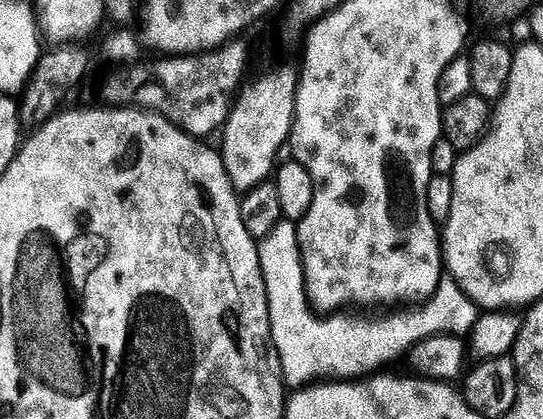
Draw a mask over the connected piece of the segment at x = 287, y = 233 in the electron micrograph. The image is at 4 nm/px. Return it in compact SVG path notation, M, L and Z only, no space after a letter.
M283 218L259 243L258 257L268 294L272 338L282 363L283 381L291 389L297 390L311 382L319 381L321 378L353 380L365 377L367 374L381 369L378 368L381 364L396 359L401 352L402 355L409 353L415 341L418 340L418 332L422 332L422 328L418 328L418 320L406 320L406 316L402 316L402 320L398 320L398 316L395 314L394 320L387 320L384 314L345 316L345 311L342 310L335 311L333 314L319 314L306 297L302 251L298 241L298 225L295 221Z

